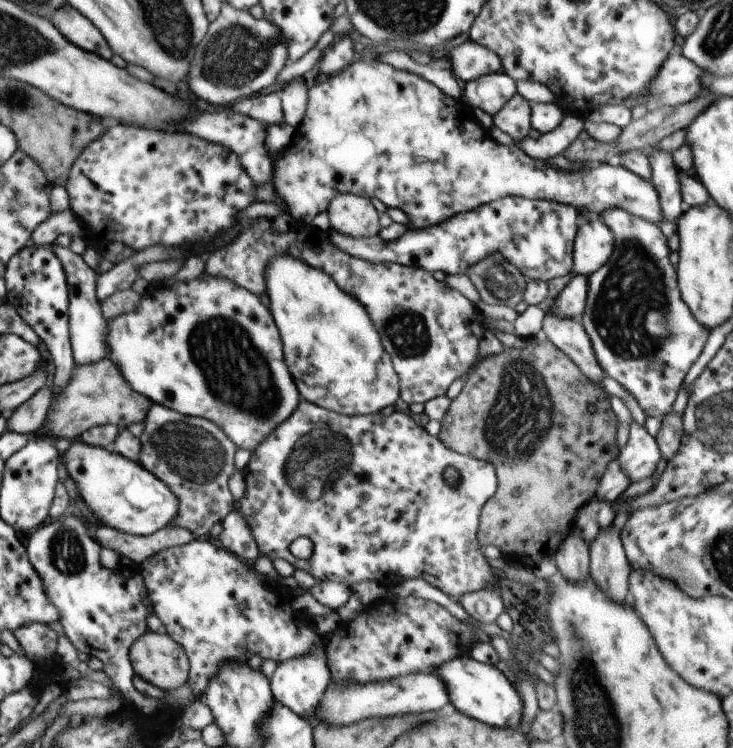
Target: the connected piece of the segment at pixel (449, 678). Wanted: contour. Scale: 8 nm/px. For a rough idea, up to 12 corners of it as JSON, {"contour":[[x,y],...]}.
{"contour":[[440,664],[449,702],[494,728],[520,725],[524,700],[497,665]]}

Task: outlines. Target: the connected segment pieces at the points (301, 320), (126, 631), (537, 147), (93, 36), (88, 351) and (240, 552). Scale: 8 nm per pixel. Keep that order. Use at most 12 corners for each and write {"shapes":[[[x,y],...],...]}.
{"shapes":[[[294,256],[269,310],[302,399],[349,417],[400,396],[359,300]],[[71,512],[28,552],[78,652],[102,660],[127,709],[163,706],[133,685],[128,652],[153,614],[139,570],[100,565]],[[566,115],[552,132],[530,136],[520,150],[547,161],[566,151],[584,129],[585,117]],[[67,2],[51,16],[78,48],[109,61],[114,56],[104,36]],[[53,246],[69,292],[75,364],[108,357],[97,274],[70,247]],[[231,510],[219,539],[246,562],[261,556],[246,519]]]}

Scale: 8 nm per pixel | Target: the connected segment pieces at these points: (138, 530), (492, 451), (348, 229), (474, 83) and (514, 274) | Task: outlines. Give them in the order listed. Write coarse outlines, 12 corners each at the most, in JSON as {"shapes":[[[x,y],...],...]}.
{"shapes":[[[75,439],[64,462],[102,527],[150,535],[178,514],[140,462]],[[548,338],[484,357],[437,436],[495,466],[481,546],[531,568],[619,457]],[[339,194],[328,206],[331,229],[352,238],[379,234],[368,197]],[[499,72],[462,86],[464,102],[494,116],[517,93]],[[504,256],[472,264],[486,304],[520,309],[527,278]]]}

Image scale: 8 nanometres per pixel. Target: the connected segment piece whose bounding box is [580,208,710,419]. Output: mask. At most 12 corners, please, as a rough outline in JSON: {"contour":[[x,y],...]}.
{"contour":[[598,217],[614,252],[580,321],[604,374],[671,411],[710,331],[658,224]]}

